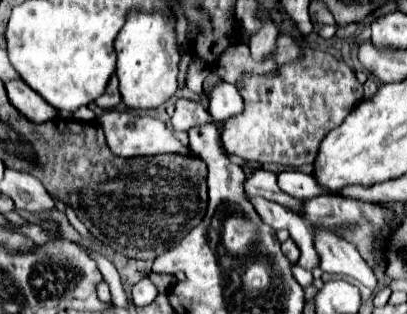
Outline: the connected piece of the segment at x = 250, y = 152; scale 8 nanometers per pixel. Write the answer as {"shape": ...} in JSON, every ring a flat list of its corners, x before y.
{"shape":[[302,41,300,47,304,59,282,65,278,77,246,75,238,83,246,107,244,113,224,121,222,141,228,153,258,163,280,163,286,167,310,165,324,135,338,127,352,107,362,101,362,85,354,69,330,53,308,49]]}

